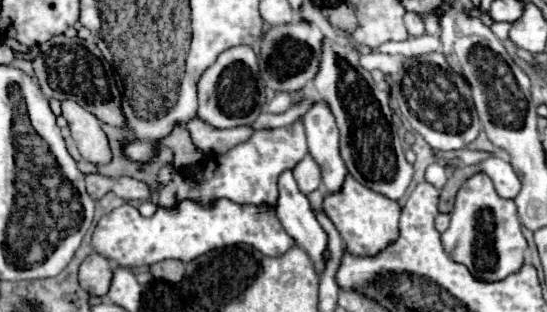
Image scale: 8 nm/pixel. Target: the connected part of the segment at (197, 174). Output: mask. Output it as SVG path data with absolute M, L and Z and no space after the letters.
M295 121L286 128L255 130L248 141L228 149L226 153L210 153L204 159L184 171L176 171L174 179L160 191L158 207L178 207L182 201L190 199L202 207L210 207L218 199L230 199L240 205L268 205L276 207L278 199L278 177L282 171L293 169L308 153L306 135L302 121Z

